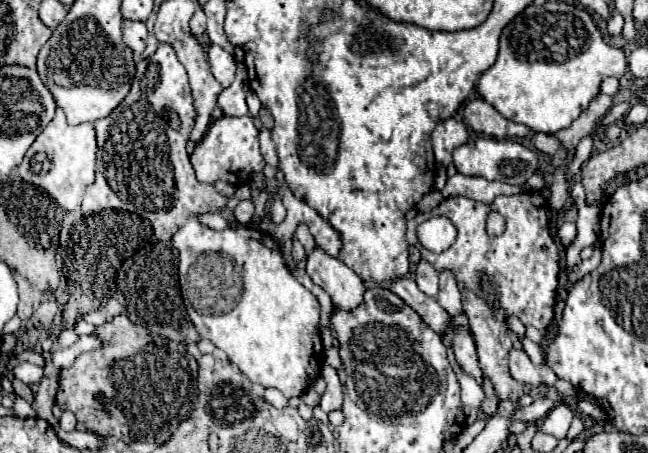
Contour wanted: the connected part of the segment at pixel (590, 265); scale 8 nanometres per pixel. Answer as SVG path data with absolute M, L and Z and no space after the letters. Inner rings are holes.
M596 242L594 244L594 254L592 254L592 258L588 258L588 260L584 260L582 264L580 264L580 268L578 268L578 278L584 278L586 274L590 274L598 264L600 264L600 244Z

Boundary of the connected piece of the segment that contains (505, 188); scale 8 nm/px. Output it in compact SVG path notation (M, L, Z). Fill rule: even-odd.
M456 172L452 178L448 178L446 186L442 188L442 196L466 196L484 204L490 204L496 196L515 195L522 192L519 185L504 184L504 182L490 182L486 178L476 176L464 176Z

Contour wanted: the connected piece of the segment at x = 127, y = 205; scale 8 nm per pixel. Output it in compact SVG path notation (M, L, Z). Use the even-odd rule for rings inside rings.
M160 44L156 54L138 62L134 84L124 102L108 118L94 124L98 136L96 180L86 190L82 214L104 208L136 212L150 220L156 238L172 238L190 214L224 208L228 198L218 194L212 184L202 184L194 176L186 152L194 118L186 70L178 62L174 48Z

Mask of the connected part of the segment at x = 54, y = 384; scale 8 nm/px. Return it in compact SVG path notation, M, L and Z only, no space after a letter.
M44 358L44 362L46 362L44 364L44 376L42 376L42 382L38 384L32 406L34 406L38 418L44 418L52 426L56 426L58 420L52 416L52 404L54 404L54 396L58 390L58 370L52 368L48 358Z

